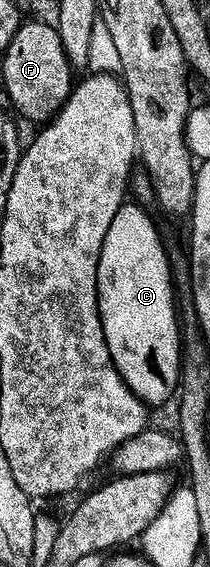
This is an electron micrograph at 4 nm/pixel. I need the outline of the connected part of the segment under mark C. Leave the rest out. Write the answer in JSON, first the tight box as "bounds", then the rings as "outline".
{"bounds":[97,204,181,407],"outline":[[[140,204],[121,205],[119,211],[115,211],[115,219],[111,219],[111,227],[107,227],[107,239],[103,239],[97,268],[97,306],[103,335],[107,339],[107,351],[125,380],[125,386],[149,407],[163,404],[172,393],[174,396],[181,372],[181,331],[171,257],[168,252],[165,254],[156,223]]]}

